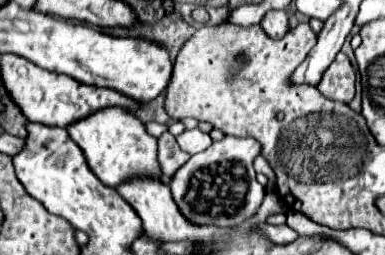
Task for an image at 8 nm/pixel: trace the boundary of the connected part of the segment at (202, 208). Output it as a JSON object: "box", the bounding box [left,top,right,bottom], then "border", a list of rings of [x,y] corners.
{"box":[171,136,265,228],"border":[[[225,136],[221,142],[213,142],[205,152],[191,156],[171,178],[171,192],[181,214],[197,226],[231,228],[259,210],[265,190],[255,180],[253,158],[261,152],[261,146],[253,138]]]}

